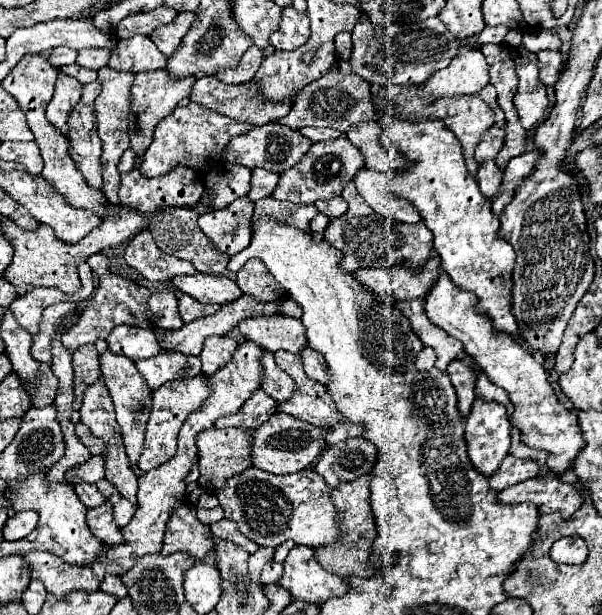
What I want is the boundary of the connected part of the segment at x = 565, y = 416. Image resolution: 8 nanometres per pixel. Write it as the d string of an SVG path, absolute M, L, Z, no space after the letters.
M440 271L438 281L430 291L430 297L426 297L424 309L434 325L462 341L464 351L476 361L476 365L488 375L492 383L508 391L516 407L512 419L514 425L524 433L524 443L534 449L546 449L550 453L548 457L550 469L554 469L556 473L566 471L574 463L576 453L584 445L576 415L558 401L552 385L546 379L544 367L530 353L526 353L526 349L518 341L506 337L504 333L494 333L490 319L484 319L480 313L476 313L474 305L476 305L474 295L452 285L446 273Z

